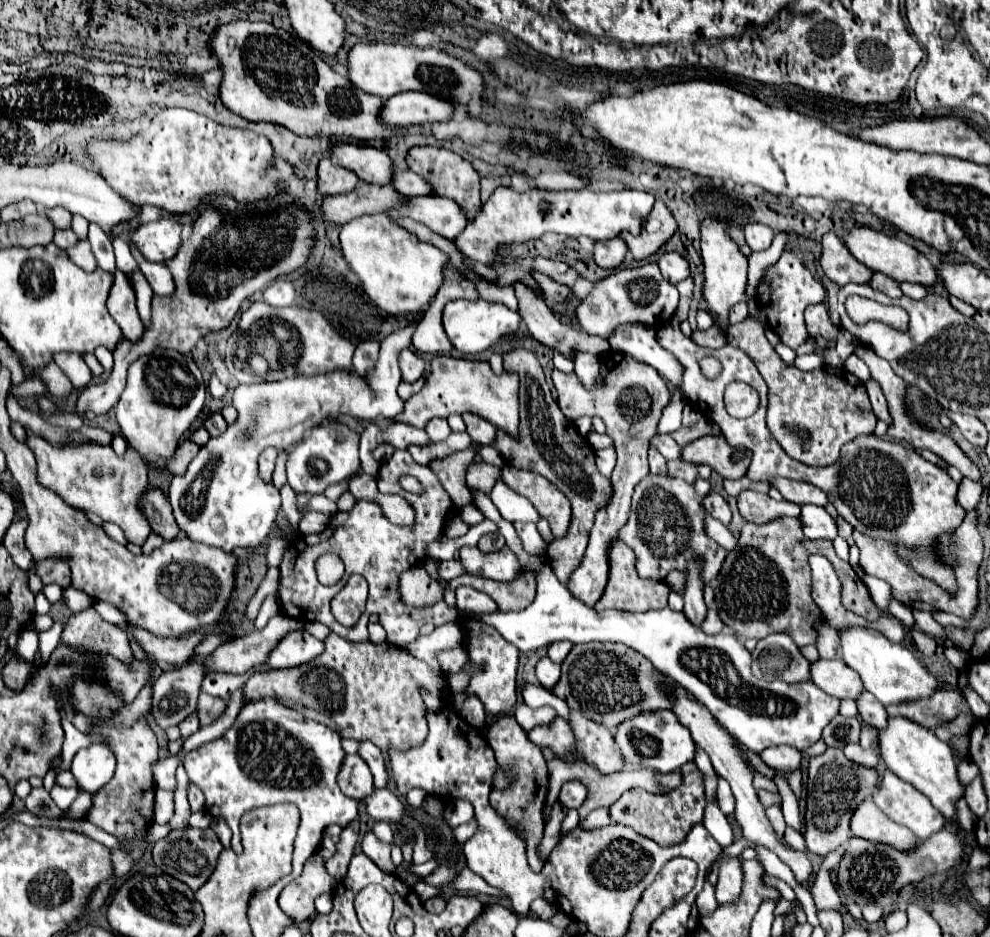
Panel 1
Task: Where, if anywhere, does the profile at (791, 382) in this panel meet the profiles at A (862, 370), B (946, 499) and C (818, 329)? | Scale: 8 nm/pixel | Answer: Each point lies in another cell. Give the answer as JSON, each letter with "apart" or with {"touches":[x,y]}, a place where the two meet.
{"A":{"touches":[854,375]},"B":{"touches":[767,424]},"C":"apart"}

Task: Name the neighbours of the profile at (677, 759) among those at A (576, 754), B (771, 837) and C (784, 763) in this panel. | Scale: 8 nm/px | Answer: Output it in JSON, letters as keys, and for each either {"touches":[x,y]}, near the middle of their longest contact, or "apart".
{"A":{"touches":[617,750]},"B":{"touches":[683,726]},"C":"apart"}

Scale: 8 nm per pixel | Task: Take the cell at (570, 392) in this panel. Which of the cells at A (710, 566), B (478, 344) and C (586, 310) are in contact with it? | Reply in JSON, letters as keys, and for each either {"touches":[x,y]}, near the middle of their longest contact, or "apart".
{"A":{"touches":[631,504]},"B":"apart","C":"apart"}

